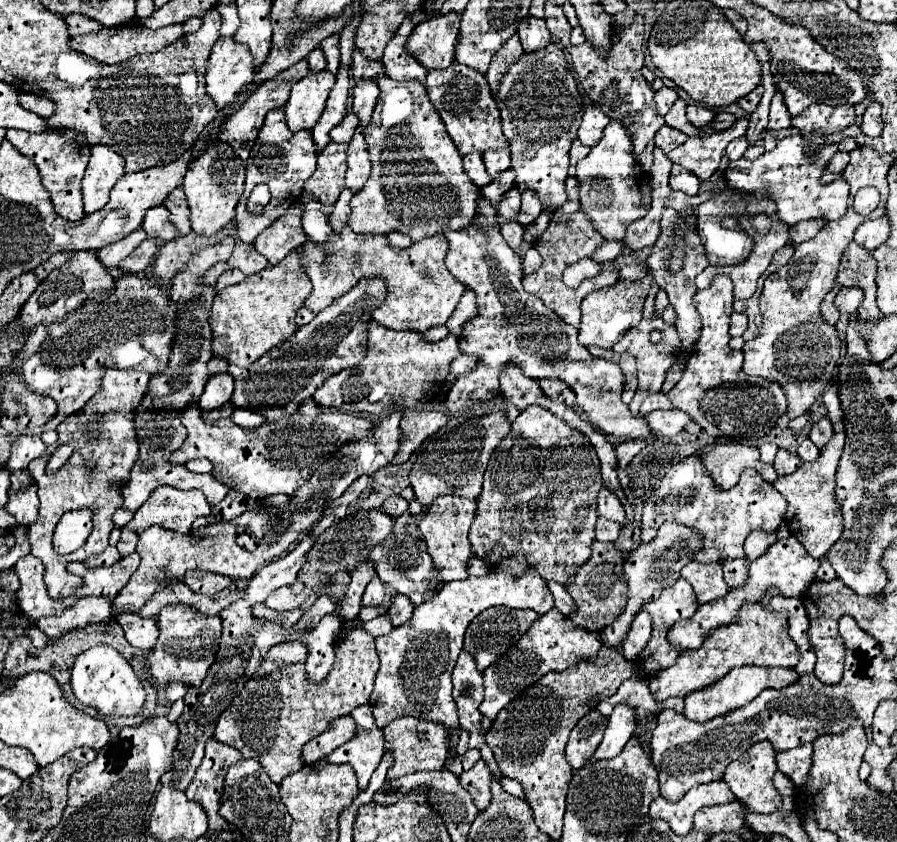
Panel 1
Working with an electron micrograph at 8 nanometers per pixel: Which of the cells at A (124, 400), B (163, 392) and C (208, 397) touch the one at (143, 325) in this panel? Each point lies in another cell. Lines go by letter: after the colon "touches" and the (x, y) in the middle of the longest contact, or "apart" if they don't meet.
A: touches (117, 368)
B: touches (170, 346)
C: apart

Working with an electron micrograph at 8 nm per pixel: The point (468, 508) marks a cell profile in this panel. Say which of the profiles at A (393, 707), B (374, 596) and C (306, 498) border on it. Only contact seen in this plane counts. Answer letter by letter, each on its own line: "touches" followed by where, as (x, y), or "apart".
A: touches (455, 580)
B: apart
C: apart

